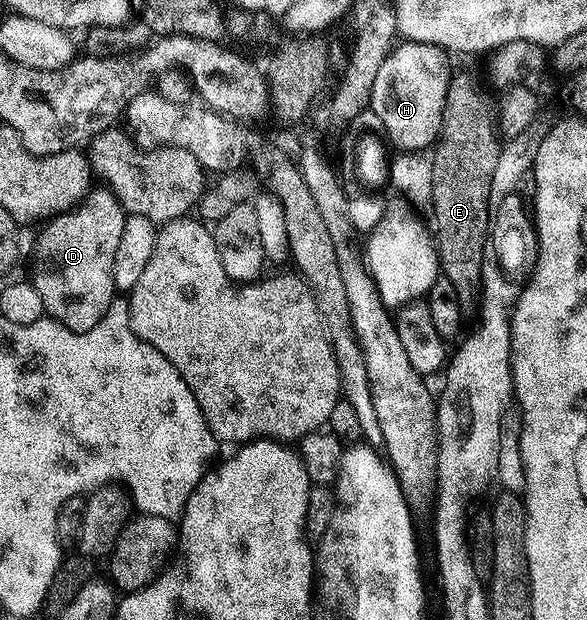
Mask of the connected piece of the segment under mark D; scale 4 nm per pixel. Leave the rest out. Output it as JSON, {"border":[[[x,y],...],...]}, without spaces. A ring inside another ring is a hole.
{"border":[[[99,185],[88,191],[79,206],[66,211],[64,215],[55,216],[54,219],[50,220],[50,222],[42,228],[44,231],[40,233],[39,240],[35,243],[35,252],[31,255],[31,275],[29,275],[29,282],[36,287],[37,294],[41,297],[41,301],[43,302],[43,310],[50,318],[58,319],[60,323],[63,323],[66,327],[74,331],[88,331],[89,329],[93,329],[93,325],[97,325],[97,321],[109,309],[112,299],[116,298],[117,295],[117,288],[114,281],[114,257],[116,256],[117,245],[119,245],[121,240],[125,218],[123,206],[120,205],[115,194],[107,190],[106,186]]]}

